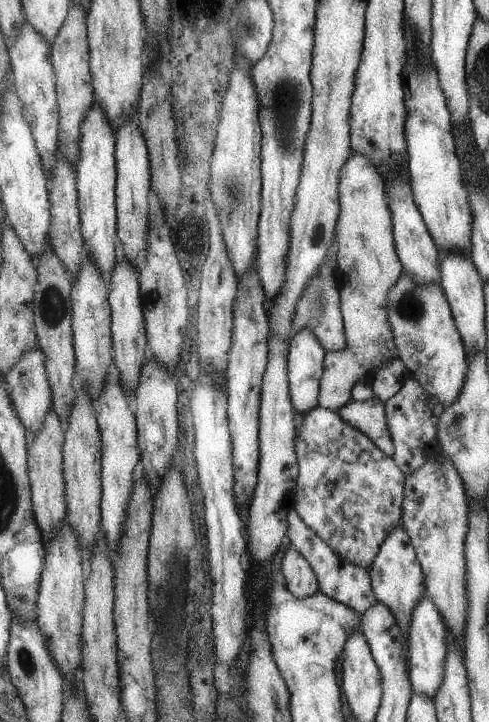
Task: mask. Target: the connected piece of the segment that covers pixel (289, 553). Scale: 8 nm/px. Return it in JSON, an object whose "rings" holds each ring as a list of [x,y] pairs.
{"rings":[[[290,546],[281,560],[286,589],[295,598],[310,597],[318,590],[318,582],[309,563]]]}

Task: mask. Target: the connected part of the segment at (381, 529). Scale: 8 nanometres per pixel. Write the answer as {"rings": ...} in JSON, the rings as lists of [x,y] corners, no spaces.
{"rings":[[[319,406],[303,415],[296,432],[294,451],[298,475],[291,494],[291,506],[306,527],[343,560],[367,569],[387,533],[400,522],[405,474],[392,457],[385,456],[365,434],[347,424],[336,411],[326,411]]]}

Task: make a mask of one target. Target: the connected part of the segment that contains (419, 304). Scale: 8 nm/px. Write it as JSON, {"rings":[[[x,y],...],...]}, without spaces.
{"rings":[[[403,271],[387,291],[385,308],[392,341],[407,375],[435,398],[441,408],[449,406],[465,382],[467,358],[442,288],[439,285],[415,284]]]}

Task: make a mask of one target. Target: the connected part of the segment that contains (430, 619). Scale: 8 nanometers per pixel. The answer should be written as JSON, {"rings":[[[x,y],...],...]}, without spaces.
{"rings":[[[424,594],[411,613],[408,632],[408,675],[413,693],[420,693],[434,700],[437,687],[442,681],[445,655],[446,626],[439,611]]]}

